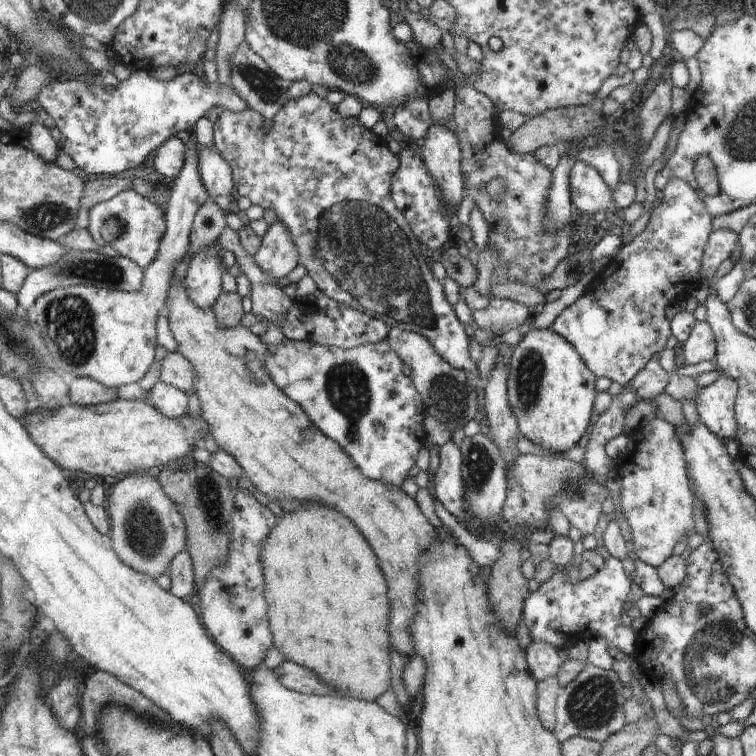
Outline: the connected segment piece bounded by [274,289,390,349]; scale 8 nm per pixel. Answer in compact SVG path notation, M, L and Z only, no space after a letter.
M317 289L314 294L308 296L294 296L290 308L286 311L283 319L277 320L274 326L278 327L286 339L303 341L326 345L330 348L340 347L341 349L351 349L361 344L377 343L387 338L390 327L376 316L370 316L360 312L350 305L337 303L332 300L332 297L326 296L320 289Z

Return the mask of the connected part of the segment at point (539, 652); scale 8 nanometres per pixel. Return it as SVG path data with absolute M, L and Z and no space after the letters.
M532 641L526 650L529 671L537 682L557 674L562 664L557 648L550 643Z

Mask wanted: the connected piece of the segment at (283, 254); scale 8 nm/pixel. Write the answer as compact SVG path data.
M276 219L262 238L261 247L253 256L258 266L275 279L288 276L299 264L299 252L288 227Z

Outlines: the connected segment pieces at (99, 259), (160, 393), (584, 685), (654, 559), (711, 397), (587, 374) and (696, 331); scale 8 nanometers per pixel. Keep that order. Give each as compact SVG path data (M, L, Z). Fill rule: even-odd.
M71 249L64 256L61 256L57 263L41 269L32 269L27 274L22 288L15 295L18 302L28 312L32 310L35 300L38 300L40 295L59 288L88 285L101 289L137 291L141 288L143 278L143 268L140 268L132 259L123 257L122 255L109 257L96 251Z
M161 380L150 390L152 406L155 406L166 418L184 417L188 410L188 397L185 392Z
M586 664L585 669L570 684L563 687L557 696L553 733L560 744L572 737L586 737L603 744L614 733L620 732L627 724L622 708L625 702L622 696L623 686L612 669L606 670Z
M656 418L627 437L626 453L615 462L621 484L620 510L632 529L631 549L642 562L658 568L673 554L676 544L690 538L692 546L698 546L706 538L698 536L694 526L693 492L689 487L687 462L676 429Z
M721 373L716 381L700 389L693 398L701 422L712 434L721 439L734 439L737 435L735 417L737 392L736 381Z
M531 328L521 341L512 347L508 372L507 393L519 431L534 444L540 444L552 452L562 453L577 446L577 442L588 430L591 419L594 419L592 411L597 393L597 376L588 370L576 349L550 328Z
M697 321L692 332L682 344L682 354L686 365L698 364L704 360L714 361L717 344L712 327L706 321Z

